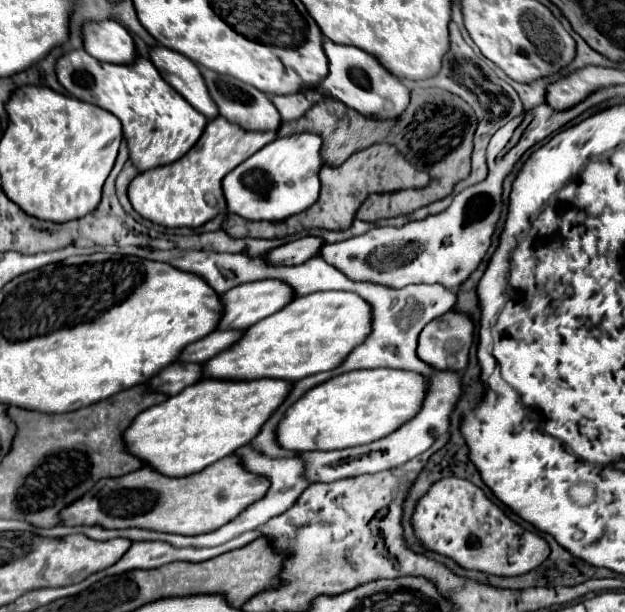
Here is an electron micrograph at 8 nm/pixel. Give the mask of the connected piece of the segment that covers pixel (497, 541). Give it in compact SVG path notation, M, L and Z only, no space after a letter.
M459 477L437 481L417 503L413 513L417 539L431 551L453 557L461 567L491 575L523 575L539 567L551 553L549 543L511 521L477 485Z

